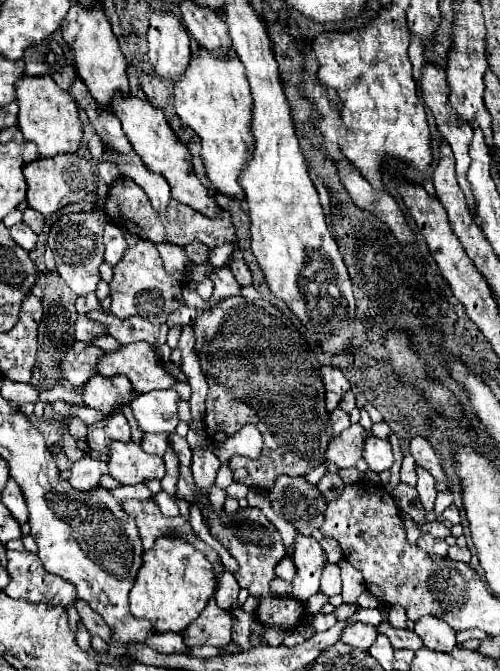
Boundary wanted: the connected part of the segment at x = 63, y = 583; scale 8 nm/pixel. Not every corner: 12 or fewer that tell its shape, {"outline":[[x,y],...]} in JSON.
{"outline":[[7,550],[11,598],[75,604],[75,586],[39,556]]}

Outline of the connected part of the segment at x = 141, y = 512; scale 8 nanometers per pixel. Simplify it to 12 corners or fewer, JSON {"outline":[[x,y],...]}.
{"outline":[[153,498],[125,500],[145,550],[157,536],[179,536],[223,570],[219,554],[193,534],[183,516],[165,518]]}

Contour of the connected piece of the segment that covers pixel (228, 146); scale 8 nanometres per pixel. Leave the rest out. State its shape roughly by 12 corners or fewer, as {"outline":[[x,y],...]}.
{"outline":[[199,46],[175,80],[209,180],[243,200],[253,104],[233,50]]}

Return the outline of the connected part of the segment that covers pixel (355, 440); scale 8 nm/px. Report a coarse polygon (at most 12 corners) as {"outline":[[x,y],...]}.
{"outline":[[353,424],[335,436],[327,460],[353,468],[363,458],[365,428]]}

